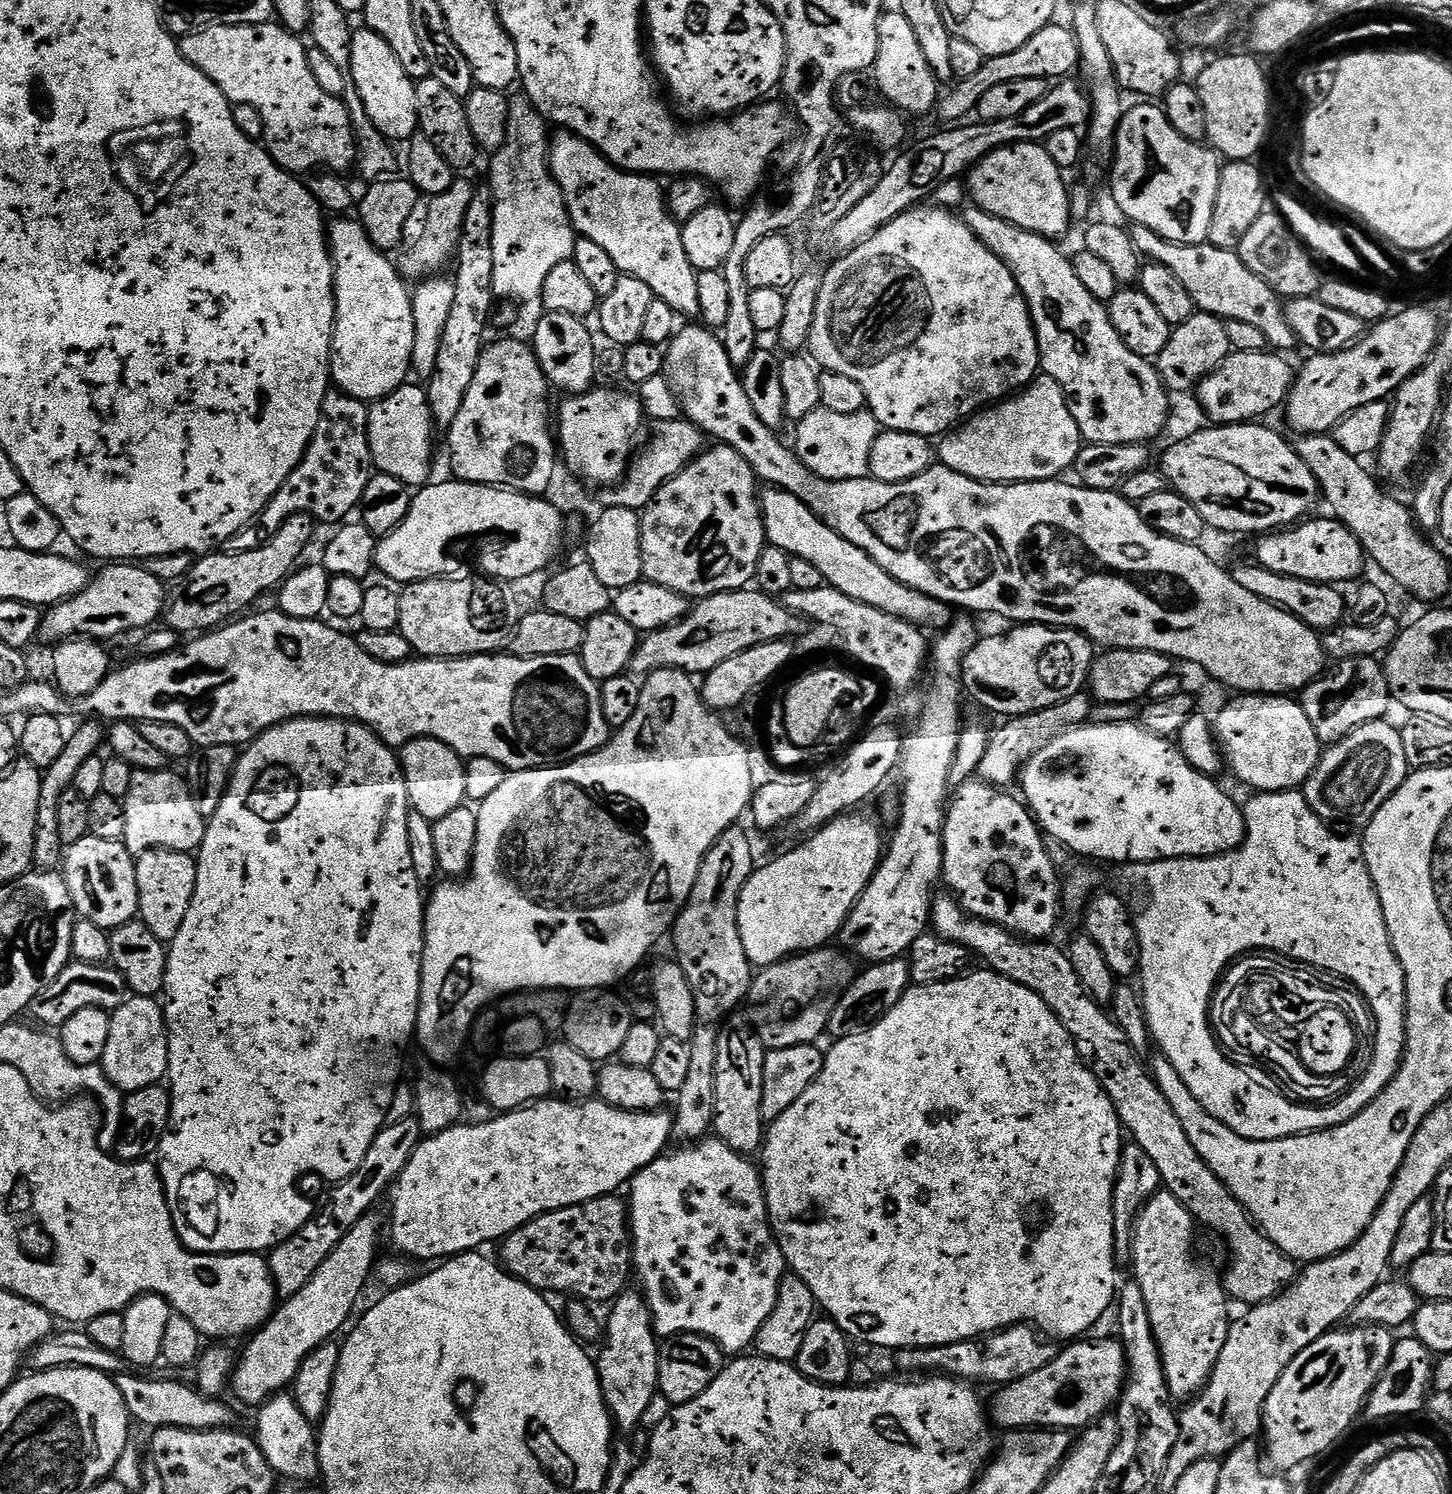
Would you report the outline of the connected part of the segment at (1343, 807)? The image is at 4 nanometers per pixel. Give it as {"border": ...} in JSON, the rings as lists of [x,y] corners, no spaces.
{"border":[[[1387,719],[1358,726],[1337,744],[1321,751],[1318,766],[1302,791],[1306,802],[1325,822],[1341,820],[1344,824],[1367,825],[1385,802],[1402,786],[1410,771],[1406,750],[1402,750],[1399,727]]]}

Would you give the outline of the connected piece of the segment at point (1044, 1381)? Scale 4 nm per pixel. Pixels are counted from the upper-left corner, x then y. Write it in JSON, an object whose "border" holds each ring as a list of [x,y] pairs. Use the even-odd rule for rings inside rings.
{"border":[[[1080,1338],[1075,1342],[1069,1343],[1067,1346],[1061,1347],[1060,1353],[1054,1358],[1054,1362],[1050,1362],[1050,1366],[1042,1366],[1042,1370],[1038,1370],[1035,1374],[1029,1374],[1027,1378],[1022,1378],[1013,1384],[1005,1384],[999,1389],[1000,1392],[992,1400],[992,1408],[990,1404],[990,1420],[997,1429],[1003,1430],[1083,1430],[1093,1422],[1101,1419],[1105,1415],[1104,1412],[1113,1407],[1119,1401],[1120,1393],[1124,1391],[1126,1383],[1126,1355],[1124,1352],[1124,1345],[1120,1343],[1119,1339],[1112,1338],[1112,1340],[1088,1340],[1092,1338]]]}

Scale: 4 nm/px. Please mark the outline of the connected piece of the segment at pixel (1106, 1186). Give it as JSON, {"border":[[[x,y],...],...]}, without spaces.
{"border":[[[973,970],[967,976],[959,976],[958,979],[945,984],[931,984],[930,986],[918,984],[909,987],[908,993],[900,999],[898,1006],[894,1006],[894,1010],[887,1012],[877,1024],[865,1028],[863,1032],[856,1032],[852,1036],[835,1041],[831,1050],[824,1057],[822,1074],[818,1074],[818,1078],[812,1083],[810,1090],[806,1090],[806,1094],[802,1094],[802,1098],[798,1098],[798,1102],[794,1102],[794,1106],[790,1106],[790,1110],[786,1110],[786,1114],[782,1114],[767,1125],[762,1145],[762,1157],[764,1156],[762,1179],[764,1197],[768,1203],[768,1219],[772,1221],[772,1231],[776,1241],[780,1243],[787,1267],[795,1275],[800,1276],[802,1282],[806,1282],[806,1286],[810,1286],[817,1305],[823,1311],[825,1308],[828,1311],[825,1313],[830,1319],[853,1341],[859,1342],[861,1340],[864,1344],[873,1344],[876,1348],[892,1348],[891,1350],[935,1348],[942,1344],[984,1338],[989,1334],[995,1334],[1003,1329],[1027,1322],[1043,1332],[1045,1336],[1051,1336],[1060,1342],[1068,1342],[1073,1338],[1080,1338],[1091,1333],[1088,1331],[1107,1314],[1108,1307],[1110,1307],[1110,1312],[1117,1299],[1116,1267],[1118,1267],[1118,1261],[1114,1246],[1112,1191],[1116,1181],[1116,1171],[1120,1165],[1120,1149],[1122,1147],[1122,1139],[1120,1140],[1122,1125],[1118,1114],[1114,1110],[1106,1090],[1102,1090],[1102,1086],[1094,1078],[1094,1074],[1090,1074],[1088,1067],[1080,1060],[1070,1034],[1066,1034],[1062,1022],[1058,1022],[1054,1010],[1050,1010],[1050,1006],[1046,1006],[1046,1002],[1042,1002],[1042,998],[1038,994],[1034,994],[1034,990],[1026,990],[1026,986],[1014,982],[1008,976],[1001,976],[1000,973],[991,970],[980,971]]]}

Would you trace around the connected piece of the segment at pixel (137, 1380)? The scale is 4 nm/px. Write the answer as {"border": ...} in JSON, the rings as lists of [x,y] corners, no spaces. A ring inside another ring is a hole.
{"border":[[[119,1373],[115,1377],[119,1392],[126,1402],[128,1415],[136,1421],[150,1426],[149,1429],[180,1428],[194,1432],[208,1431],[214,1428],[228,1428],[234,1420],[233,1412],[217,1397],[205,1396],[193,1385],[176,1380],[146,1380],[138,1374]],[[132,1375],[136,1376],[132,1376]]]}

